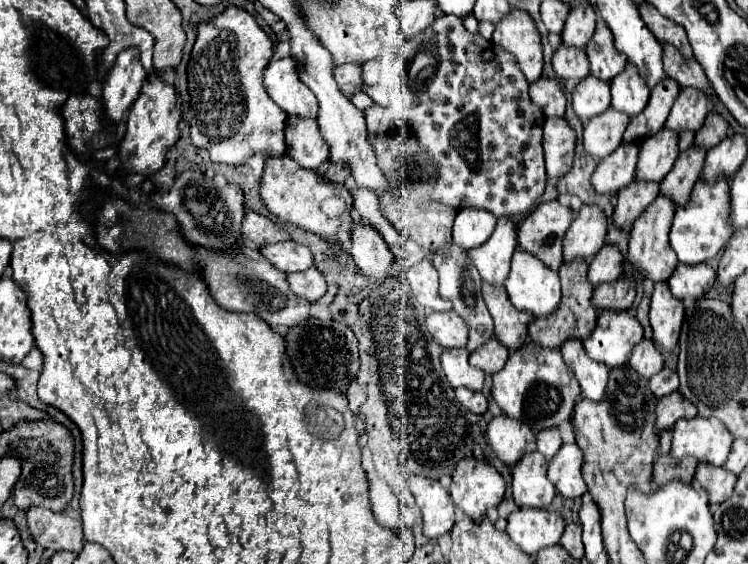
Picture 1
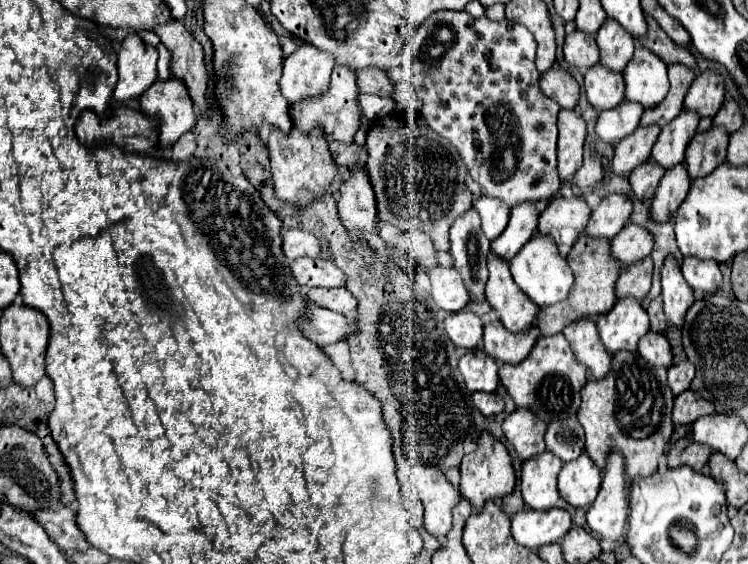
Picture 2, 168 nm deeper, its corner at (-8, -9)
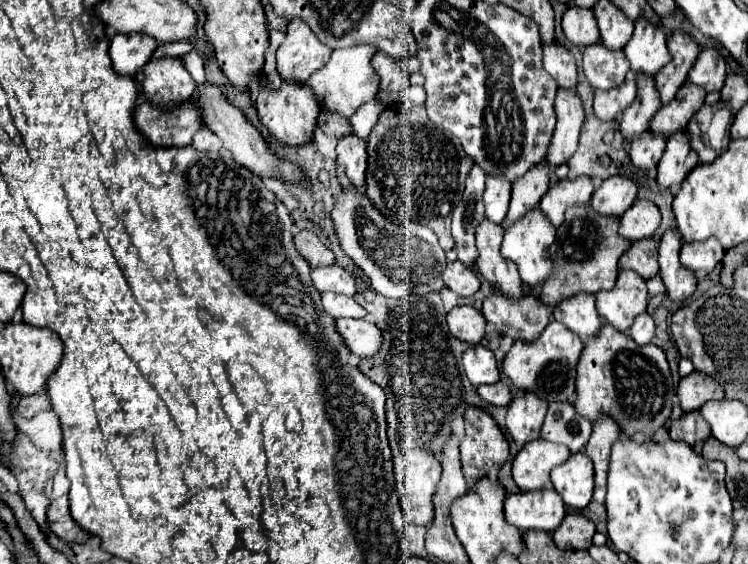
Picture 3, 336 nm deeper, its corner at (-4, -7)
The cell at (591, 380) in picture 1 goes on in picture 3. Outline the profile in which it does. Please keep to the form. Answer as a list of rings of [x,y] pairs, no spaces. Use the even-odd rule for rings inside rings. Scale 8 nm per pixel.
[[[580,292],[574,294],[572,298],[564,298],[564,302],[560,300],[554,306],[554,320],[562,322],[568,330],[582,336],[584,340],[588,336],[596,336],[602,326],[602,320],[596,312],[594,296],[588,292]]]

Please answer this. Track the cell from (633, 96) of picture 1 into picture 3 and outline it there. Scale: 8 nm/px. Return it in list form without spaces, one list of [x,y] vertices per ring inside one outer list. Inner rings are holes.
[[[638,18],[634,22],[634,34],[624,46],[624,54],[628,56],[632,70],[656,74],[670,58],[664,28],[650,24],[646,18]]]

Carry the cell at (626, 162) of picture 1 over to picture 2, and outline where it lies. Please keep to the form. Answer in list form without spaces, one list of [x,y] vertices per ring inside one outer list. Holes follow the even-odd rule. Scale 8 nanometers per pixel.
[[[636,128],[632,136],[626,136],[616,144],[612,172],[618,176],[628,176],[634,168],[648,162],[652,146],[660,134],[660,128]]]

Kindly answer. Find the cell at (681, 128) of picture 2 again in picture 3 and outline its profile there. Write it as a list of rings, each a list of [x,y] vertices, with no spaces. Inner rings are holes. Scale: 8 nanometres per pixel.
[[[686,80],[678,90],[678,94],[674,96],[674,100],[664,104],[656,112],[656,116],[650,122],[650,130],[666,136],[674,134],[676,130],[682,130],[692,118],[692,114],[700,110],[700,106],[704,104],[704,98],[706,98],[706,90]]]

